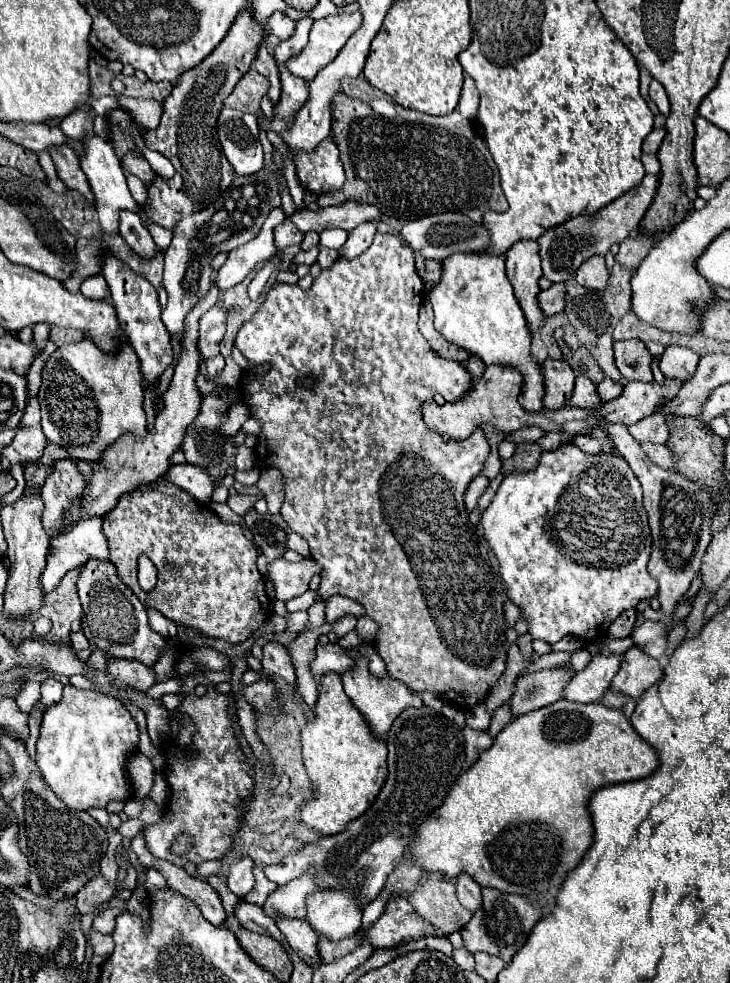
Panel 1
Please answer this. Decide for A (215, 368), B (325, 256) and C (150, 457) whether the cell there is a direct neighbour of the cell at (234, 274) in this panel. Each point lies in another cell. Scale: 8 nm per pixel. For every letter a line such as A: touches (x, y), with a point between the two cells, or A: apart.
A: apart
B: apart
C: touches (216, 285)

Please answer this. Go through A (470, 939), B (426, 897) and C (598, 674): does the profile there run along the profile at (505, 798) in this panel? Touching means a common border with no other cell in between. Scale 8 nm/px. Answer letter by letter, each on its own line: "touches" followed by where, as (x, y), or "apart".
A: touches (503, 891)
B: touches (443, 873)
C: touches (579, 702)

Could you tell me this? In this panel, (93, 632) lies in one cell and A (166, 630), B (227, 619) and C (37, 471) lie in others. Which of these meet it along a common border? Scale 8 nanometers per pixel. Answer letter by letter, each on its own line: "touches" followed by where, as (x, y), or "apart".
A: touches (150, 625)
B: touches (126, 585)
C: apart

